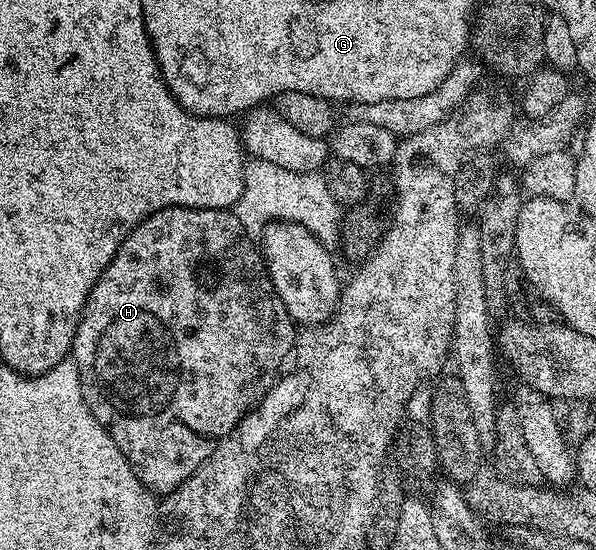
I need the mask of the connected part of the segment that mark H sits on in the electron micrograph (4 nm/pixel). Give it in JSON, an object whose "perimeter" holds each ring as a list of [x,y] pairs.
{"perimeter":[[[164,208],[151,214],[127,234],[127,238],[89,291],[81,320],[77,324],[71,356],[77,362],[81,389],[85,401],[93,410],[94,418],[108,430],[109,437],[119,446],[139,479],[154,494],[168,494],[201,469],[201,463],[213,453],[215,442],[220,442],[233,433],[242,418],[252,412],[266,392],[277,383],[282,371],[281,363],[288,356],[290,359],[295,348],[293,328],[295,329],[295,322],[289,316],[287,306],[283,306],[279,294],[273,289],[262,253],[254,237],[245,233],[245,227],[239,222],[236,211],[223,208]]]}

